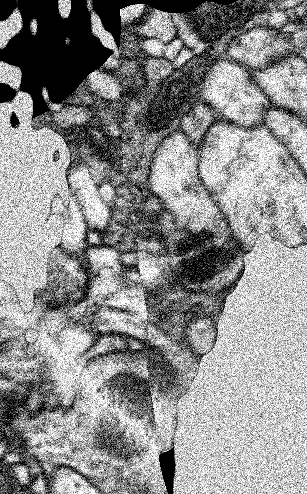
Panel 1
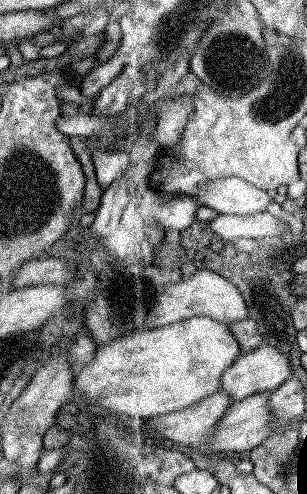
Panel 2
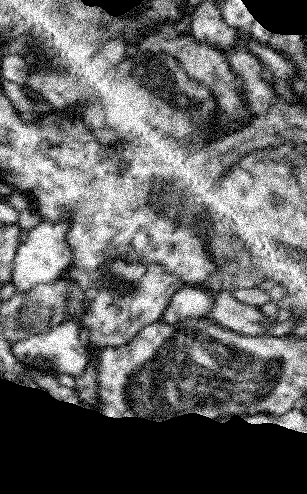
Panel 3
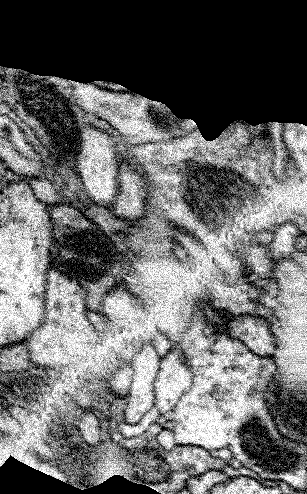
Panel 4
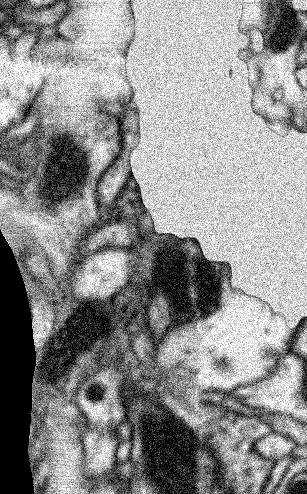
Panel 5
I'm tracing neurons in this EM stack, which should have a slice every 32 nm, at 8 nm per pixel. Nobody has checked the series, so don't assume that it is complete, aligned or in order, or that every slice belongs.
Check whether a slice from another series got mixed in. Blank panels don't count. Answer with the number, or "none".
3

